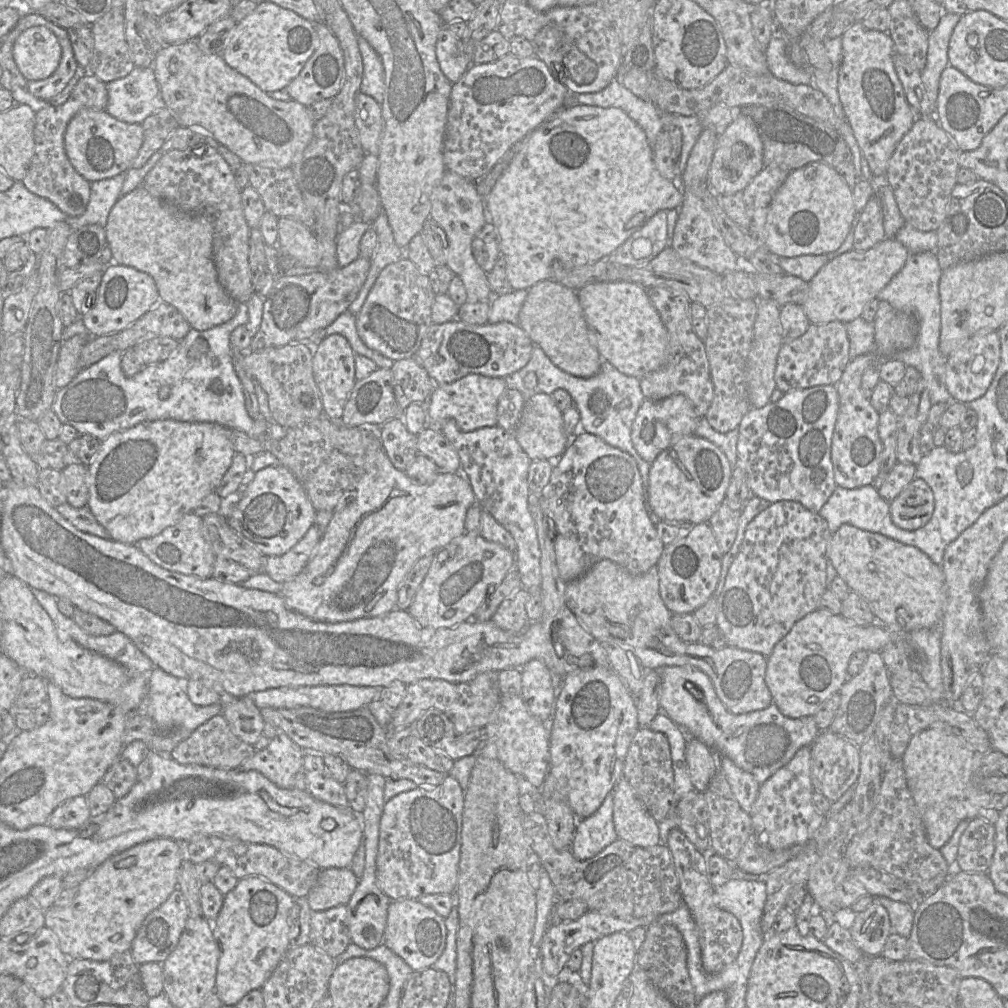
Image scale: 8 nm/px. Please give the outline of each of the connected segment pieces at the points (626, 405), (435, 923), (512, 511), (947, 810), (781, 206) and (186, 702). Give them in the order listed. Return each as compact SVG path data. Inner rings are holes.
M534 344L529 362L522 369L506 376L504 379L507 387L518 390L525 400L538 393L551 395L557 389L568 391L574 401L574 406L579 411L583 430L600 437L609 445L629 453L637 462L642 477L645 508L650 520L657 526L661 520L652 511L648 501L651 464L639 455L631 440L632 424L638 409L645 400L639 378L621 373L607 361L602 361L599 372L592 377L581 378L573 376L553 364L543 349ZM528 373L535 373L538 379L538 384L533 389L526 388L524 384L524 379Z
M393 900L388 908L383 944L401 957L413 971L429 968L446 945L444 918L419 900Z
M445 420L437 425L457 451L461 463L460 471L467 474L476 503L512 535L516 543L515 569L521 586L527 591L539 591L541 551L536 524L528 507L528 470L531 459L519 445L514 431L496 425L463 432L453 420Z
M928 728L910 739L902 757L909 790L921 815L927 840L931 846L941 849L951 838L961 821L975 818L982 808L990 808L995 797L978 789L973 783L973 772L981 761L981 754L972 749L957 735L938 728Z
M815 161L789 172L773 195L765 225L758 233L751 233L777 256L832 253L843 244L858 214L853 188L836 168Z
M154 668L148 675L148 694L139 711L150 717L159 728L168 731L166 733L156 733L147 744L142 741L134 741L122 749L121 757L129 761L135 768L146 757L148 750L169 756L172 750L180 742L187 739L198 727L222 713L224 703L209 706L194 705L182 686L187 682L188 680L178 679L159 668Z

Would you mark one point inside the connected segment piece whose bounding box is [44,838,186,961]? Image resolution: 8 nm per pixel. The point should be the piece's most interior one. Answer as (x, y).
(103, 919)

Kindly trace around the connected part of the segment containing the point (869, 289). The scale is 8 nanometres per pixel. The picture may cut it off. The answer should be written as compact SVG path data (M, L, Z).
M885 238L866 251L852 249L831 258L809 281L809 291L802 303L809 321L812 324L824 324L836 320L847 323L861 317L865 305L877 298L878 293L903 268L909 255L909 250L896 238Z

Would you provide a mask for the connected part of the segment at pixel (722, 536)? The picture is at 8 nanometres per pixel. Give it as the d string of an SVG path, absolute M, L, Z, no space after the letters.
M726 496L722 504L708 520L719 548L724 555L732 547L738 530L738 522L742 509L731 509L726 503Z

